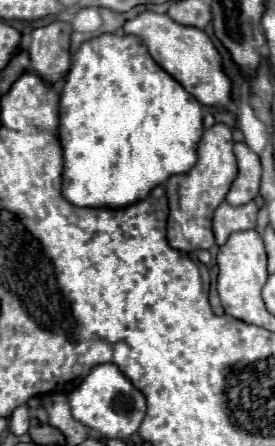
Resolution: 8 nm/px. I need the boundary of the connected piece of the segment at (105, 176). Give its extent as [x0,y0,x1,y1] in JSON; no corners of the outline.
[58,34,204,208]

